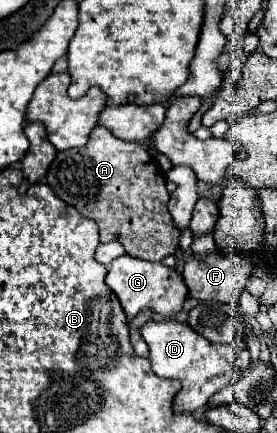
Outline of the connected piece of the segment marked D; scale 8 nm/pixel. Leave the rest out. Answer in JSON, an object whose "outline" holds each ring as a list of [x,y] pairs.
{"outline":[[[174,319],[168,321],[148,321],[142,327],[142,337],[150,347],[152,371],[156,375],[168,375],[170,379],[180,380],[182,389],[174,399],[174,409],[194,413],[200,407],[206,407],[210,397],[238,379],[238,367],[228,359],[230,345],[214,345],[196,331],[188,323],[180,323]]]}

